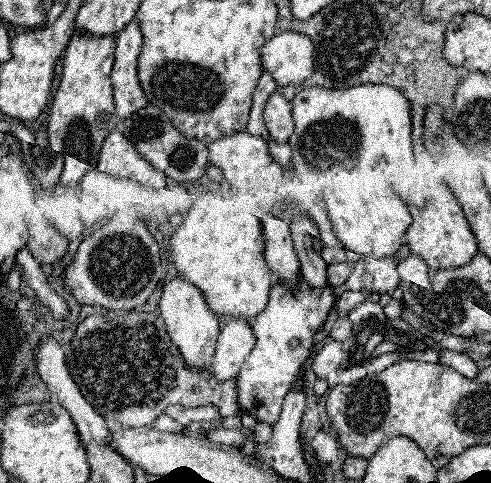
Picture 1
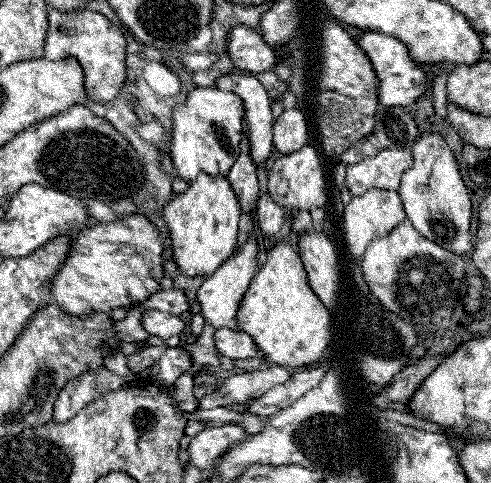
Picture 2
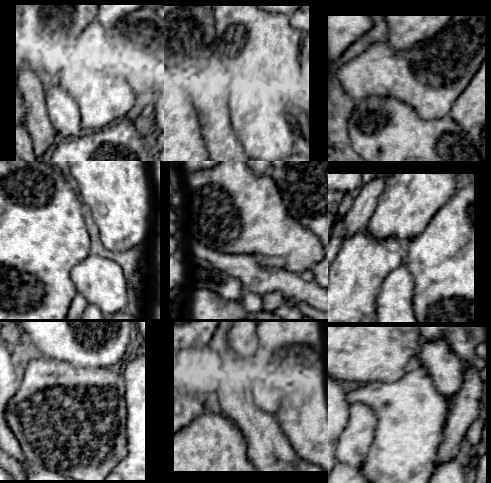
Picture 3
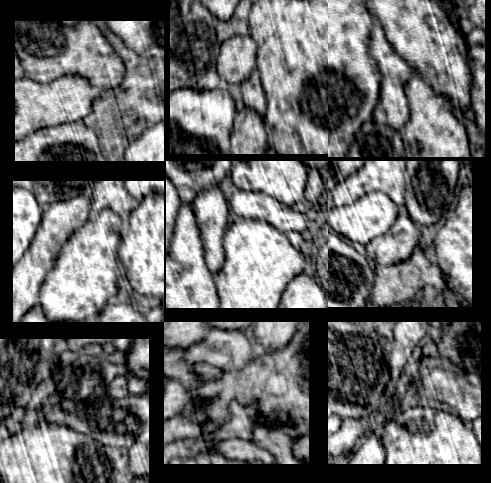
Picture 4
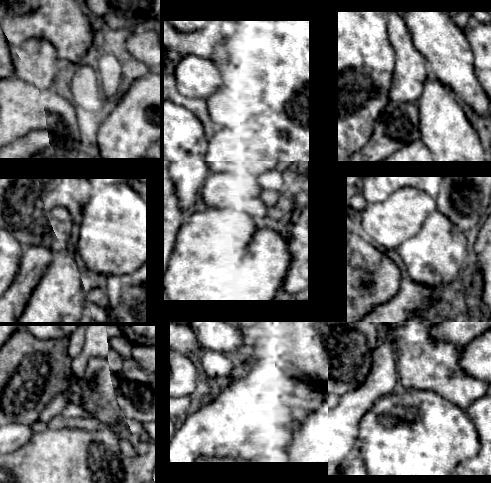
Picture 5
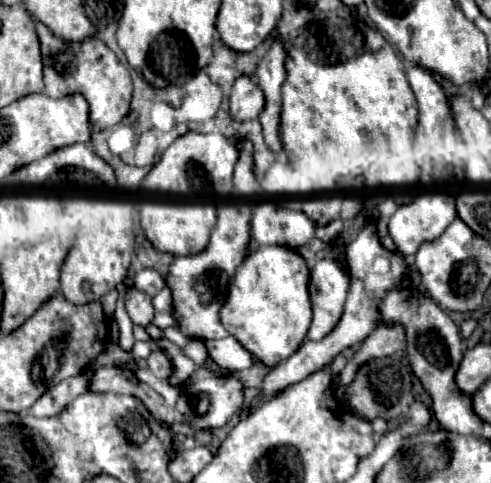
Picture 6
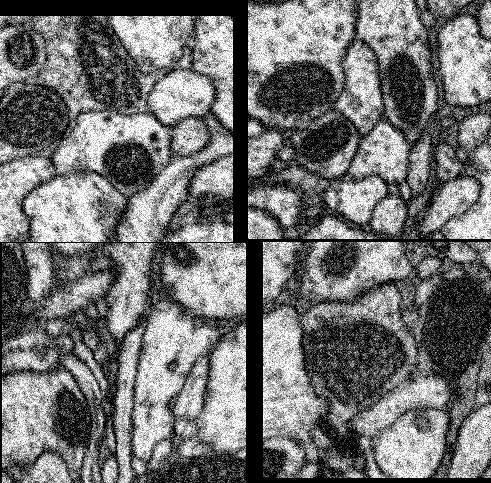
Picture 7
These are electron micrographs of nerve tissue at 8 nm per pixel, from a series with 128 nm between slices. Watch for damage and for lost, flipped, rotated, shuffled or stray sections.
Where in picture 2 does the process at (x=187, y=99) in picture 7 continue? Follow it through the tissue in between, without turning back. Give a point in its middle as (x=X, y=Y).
(x=251, y=55)

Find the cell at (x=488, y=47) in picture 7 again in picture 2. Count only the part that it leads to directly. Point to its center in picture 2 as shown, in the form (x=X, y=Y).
(x=482, y=86)

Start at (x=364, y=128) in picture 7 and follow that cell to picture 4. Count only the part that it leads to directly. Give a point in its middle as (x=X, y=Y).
(x=393, y=111)

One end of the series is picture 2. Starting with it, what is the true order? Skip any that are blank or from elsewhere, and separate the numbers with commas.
2, 6, 5, 4, 1, 3, 7

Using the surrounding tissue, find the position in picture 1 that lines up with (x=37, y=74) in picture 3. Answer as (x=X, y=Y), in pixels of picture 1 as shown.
(x=58, y=185)

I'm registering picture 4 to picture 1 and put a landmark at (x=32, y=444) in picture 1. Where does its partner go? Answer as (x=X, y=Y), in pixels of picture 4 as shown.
(x=443, y=453)

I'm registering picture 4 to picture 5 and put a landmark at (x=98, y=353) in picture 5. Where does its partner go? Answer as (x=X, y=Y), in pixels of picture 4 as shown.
(x=85, y=343)

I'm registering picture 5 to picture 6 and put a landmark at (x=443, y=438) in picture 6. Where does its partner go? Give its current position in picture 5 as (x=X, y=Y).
(x=404, y=397)

